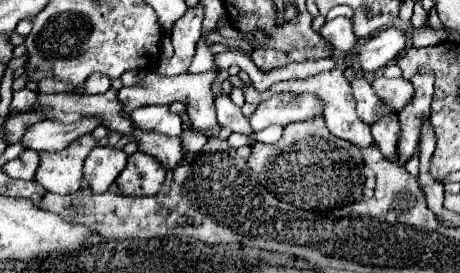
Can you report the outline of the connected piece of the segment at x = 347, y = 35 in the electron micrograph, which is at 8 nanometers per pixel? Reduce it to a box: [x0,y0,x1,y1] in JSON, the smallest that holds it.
[320,17,356,53]

